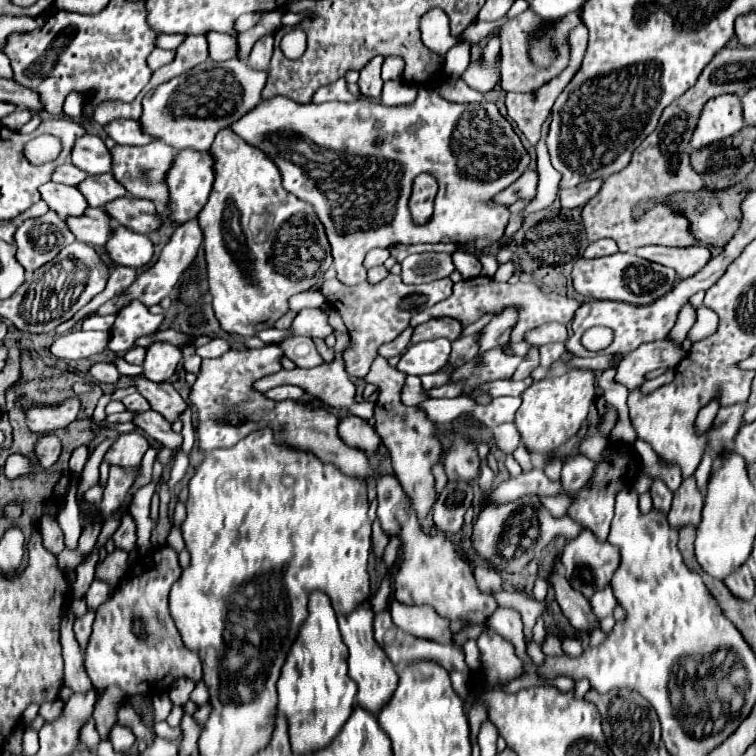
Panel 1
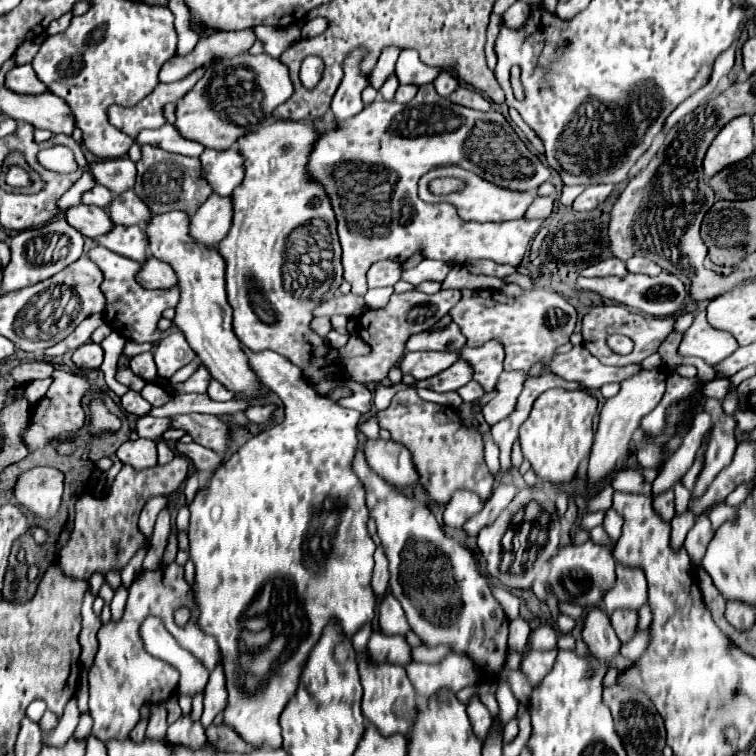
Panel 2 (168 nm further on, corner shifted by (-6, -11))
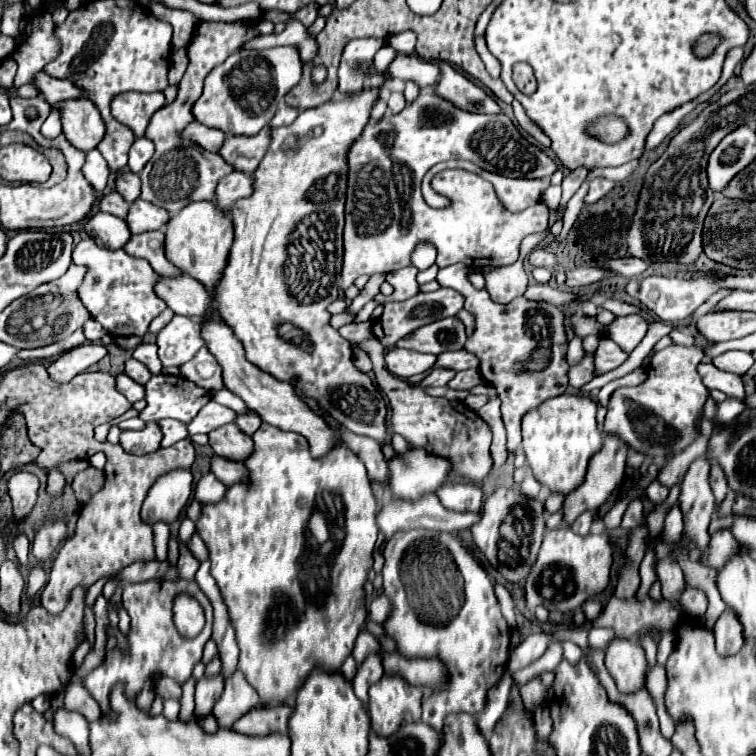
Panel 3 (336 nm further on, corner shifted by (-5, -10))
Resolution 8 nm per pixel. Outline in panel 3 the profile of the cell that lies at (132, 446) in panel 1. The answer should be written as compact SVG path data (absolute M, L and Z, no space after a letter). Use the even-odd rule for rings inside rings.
M148 423L142 431L122 431L120 445L130 455L148 455L160 449L162 431L156 423Z

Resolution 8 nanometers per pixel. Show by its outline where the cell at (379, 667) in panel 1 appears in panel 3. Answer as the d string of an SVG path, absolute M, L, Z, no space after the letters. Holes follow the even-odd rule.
M384 675L368 691L368 715L372 731L388 737L408 721L420 721L422 689L410 687L400 675Z

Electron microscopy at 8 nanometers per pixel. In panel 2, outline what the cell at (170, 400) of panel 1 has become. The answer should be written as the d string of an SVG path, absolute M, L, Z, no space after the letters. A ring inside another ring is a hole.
M181 414L173 418L173 428L183 428L193 440L215 452L225 452L229 448L231 436L229 426L213 414Z

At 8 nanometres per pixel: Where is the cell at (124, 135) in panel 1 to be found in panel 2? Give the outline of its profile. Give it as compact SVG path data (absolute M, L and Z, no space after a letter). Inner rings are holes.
M165 124L157 130L147 130L141 132L135 140L137 144L155 144L167 152L177 152L177 154L185 154L185 156L201 156L203 154L203 144L195 142L195 140L187 140L175 126Z

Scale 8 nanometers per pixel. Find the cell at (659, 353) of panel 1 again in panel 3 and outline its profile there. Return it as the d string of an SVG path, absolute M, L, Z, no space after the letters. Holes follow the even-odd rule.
M606 435L604 437L604 443L602 443L602 449L590 459L590 465L588 465L588 473L586 473L586 479L580 487L576 487L572 493L566 495L566 501L564 501L564 523L570 525L580 513L584 511L594 511L598 509L610 495L612 491L620 485L622 477L624 477L624 469L626 469L626 453L628 453L628 447L626 443L622 443L618 437L614 435Z

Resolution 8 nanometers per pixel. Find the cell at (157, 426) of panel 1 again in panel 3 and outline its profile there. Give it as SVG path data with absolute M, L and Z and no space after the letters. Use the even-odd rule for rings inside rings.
M218 455L212 457L210 463L210 471L216 475L216 479L220 479L226 487L246 479L246 467L242 461L232 461L232 459L222 459Z

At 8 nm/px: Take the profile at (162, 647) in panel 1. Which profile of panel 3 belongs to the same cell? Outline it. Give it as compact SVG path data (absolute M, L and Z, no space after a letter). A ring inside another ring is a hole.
M176 579L176 581L146 581L146 583L124 583L122 605L130 615L130 631L126 635L128 649L112 649L106 653L106 659L100 667L96 667L90 675L82 679L84 687L92 695L92 699L100 705L100 713L104 719L118 719L118 713L110 707L110 691L116 685L124 687L124 695L128 701L136 701L138 693L144 689L148 681L156 681L158 677L170 677L178 685L184 685L190 679L194 665L200 661L204 645L212 637L212 609L208 597L198 589L194 581ZM176 593L192 595L206 613L206 625L202 633L194 639L182 637L172 623L172 599Z

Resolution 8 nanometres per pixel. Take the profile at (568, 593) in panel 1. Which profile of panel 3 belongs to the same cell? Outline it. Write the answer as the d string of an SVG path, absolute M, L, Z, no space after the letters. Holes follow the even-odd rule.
M614 639L606 647L606 669L622 693L634 693L644 687L646 675L644 649L636 641Z

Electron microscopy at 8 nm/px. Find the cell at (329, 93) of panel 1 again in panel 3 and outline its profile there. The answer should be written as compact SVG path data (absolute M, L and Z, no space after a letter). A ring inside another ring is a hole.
M354 39L344 47L338 67L340 95L354 95L358 91L372 87L372 77L368 75L368 69L372 65L376 51L382 45L382 39Z

